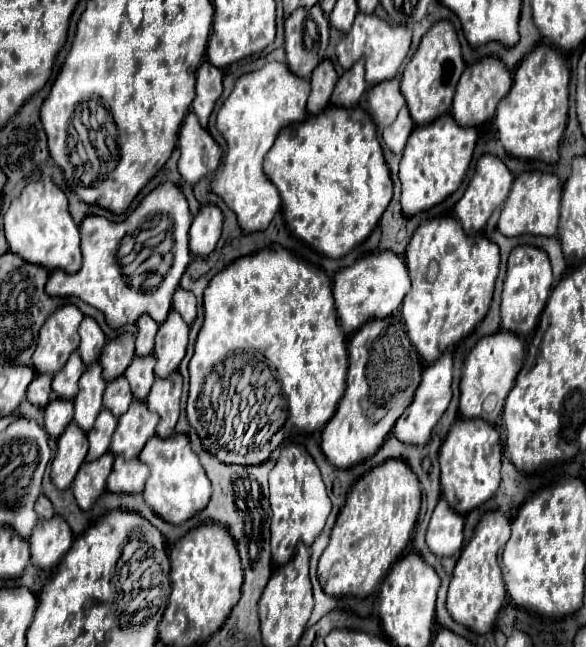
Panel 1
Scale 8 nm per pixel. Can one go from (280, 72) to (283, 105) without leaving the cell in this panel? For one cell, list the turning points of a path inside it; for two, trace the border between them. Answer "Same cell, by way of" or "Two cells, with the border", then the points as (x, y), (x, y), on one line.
Same cell, by way of (280, 89)

